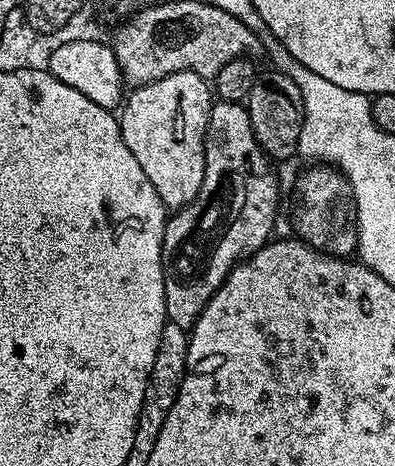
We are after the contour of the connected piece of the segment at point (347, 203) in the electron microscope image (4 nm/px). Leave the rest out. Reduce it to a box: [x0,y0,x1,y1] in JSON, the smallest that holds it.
[294,166,358,258]

